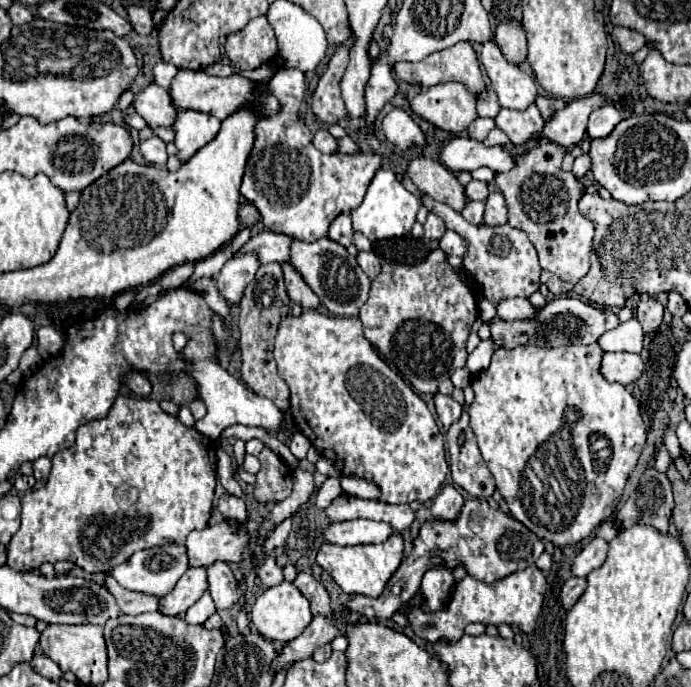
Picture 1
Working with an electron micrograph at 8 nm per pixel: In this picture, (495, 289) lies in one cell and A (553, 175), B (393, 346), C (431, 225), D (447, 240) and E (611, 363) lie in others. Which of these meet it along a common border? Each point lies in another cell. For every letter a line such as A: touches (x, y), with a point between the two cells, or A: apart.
A: touches (529, 241)
B: touches (461, 274)
C: touches (439, 217)
D: touches (462, 238)
E: apart

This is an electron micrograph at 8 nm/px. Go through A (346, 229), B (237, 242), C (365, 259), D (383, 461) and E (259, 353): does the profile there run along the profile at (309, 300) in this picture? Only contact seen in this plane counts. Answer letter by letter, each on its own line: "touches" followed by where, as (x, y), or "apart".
A: apart
B: apart
C: apart
D: touches (311, 308)
E: touches (284, 283)

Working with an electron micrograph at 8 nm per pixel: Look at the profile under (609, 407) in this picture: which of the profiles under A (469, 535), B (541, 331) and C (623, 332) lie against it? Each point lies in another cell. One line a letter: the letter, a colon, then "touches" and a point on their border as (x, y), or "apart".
A: touches (526, 527)
B: touches (545, 345)
C: touches (599, 346)

